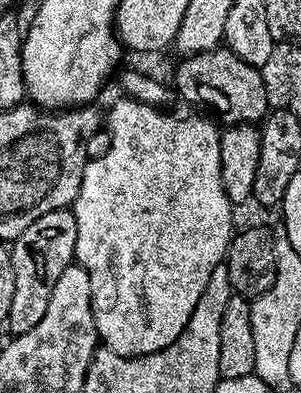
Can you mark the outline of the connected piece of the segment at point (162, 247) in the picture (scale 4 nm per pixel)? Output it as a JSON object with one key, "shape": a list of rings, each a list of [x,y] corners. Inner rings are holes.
{"shape":[[[131,99],[121,100],[114,102],[112,110],[106,113],[108,133],[112,136],[108,141],[108,150],[101,157],[94,158],[93,161],[91,158],[84,167],[82,183],[74,202],[74,212],[78,223],[75,260],[90,275],[92,314],[99,344],[123,357],[141,357],[170,347],[170,343],[174,343],[174,339],[182,335],[186,323],[190,323],[190,315],[194,315],[194,307],[198,307],[198,299],[202,299],[202,291],[206,291],[206,283],[210,283],[210,275],[214,275],[214,267],[221,265],[228,256],[228,244],[234,236],[233,202],[229,201],[222,187],[221,130],[216,129],[217,122],[211,116],[208,116],[209,118],[199,117],[196,114],[199,112],[188,111],[192,113],[179,117],[178,114],[172,113],[174,111],[165,111],[163,108],[156,108]]]}

